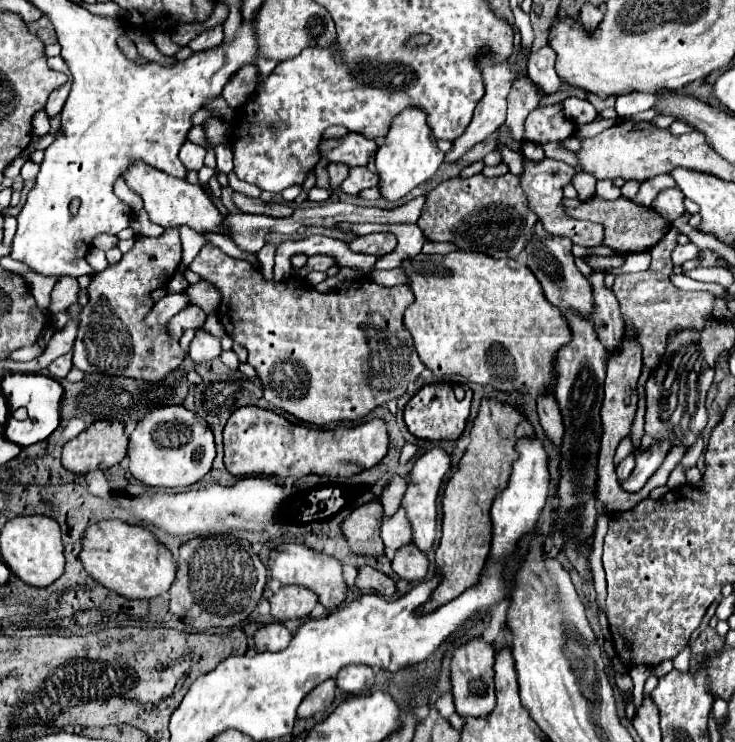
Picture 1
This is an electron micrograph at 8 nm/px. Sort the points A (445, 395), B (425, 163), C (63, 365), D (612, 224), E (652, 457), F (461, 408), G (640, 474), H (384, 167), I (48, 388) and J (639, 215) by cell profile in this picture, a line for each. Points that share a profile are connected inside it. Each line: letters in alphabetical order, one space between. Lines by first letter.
A F
B H
C
D J
E G
I

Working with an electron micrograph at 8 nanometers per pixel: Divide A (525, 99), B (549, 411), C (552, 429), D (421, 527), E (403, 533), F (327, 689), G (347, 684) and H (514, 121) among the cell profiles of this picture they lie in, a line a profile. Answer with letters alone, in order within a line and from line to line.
A H
B C
D
E
F
G

